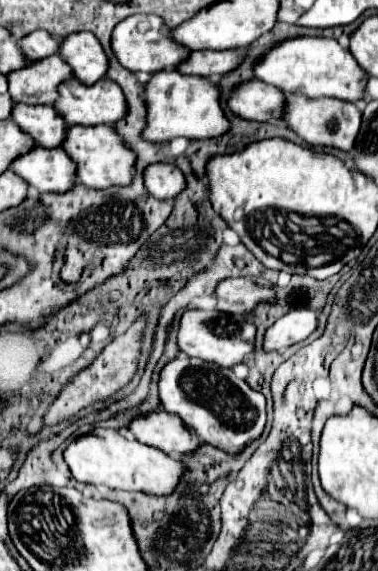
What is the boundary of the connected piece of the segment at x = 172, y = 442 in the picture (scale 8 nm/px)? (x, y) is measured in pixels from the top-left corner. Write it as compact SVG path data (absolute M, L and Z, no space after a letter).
M161 408L135 416L127 428L137 440L161 448L169 456L181 456L201 444L195 432L191 432L191 428L187 428L179 416L169 414Z

